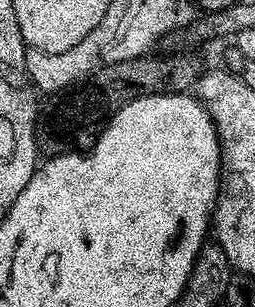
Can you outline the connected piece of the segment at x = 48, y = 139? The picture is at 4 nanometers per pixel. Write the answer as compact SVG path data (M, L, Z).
M154 54L108 64L79 83L47 94L46 104L37 108L34 121L34 140L39 152L46 157L85 153L93 147L115 113L124 109L124 105L140 97L187 94L204 73L204 66L194 55L158 57Z

